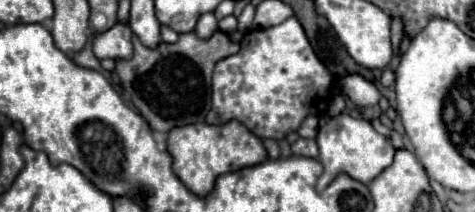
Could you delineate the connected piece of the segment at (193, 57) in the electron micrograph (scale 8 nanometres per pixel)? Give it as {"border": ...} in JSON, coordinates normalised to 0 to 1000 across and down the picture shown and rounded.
{"border":[[[413,146],[383,156],[371,203],[333,203],[324,231],[307,222],[286,165],[278,175],[278,203],[282,259],[274,278],[248,278],[244,344],[282,505],[328,627],[354,627],[375,590],[429,571],[442,524],[446,325],[455,288],[505,241],[505,212],[472,146],[455,146],[438,184],[421,184]]]}

